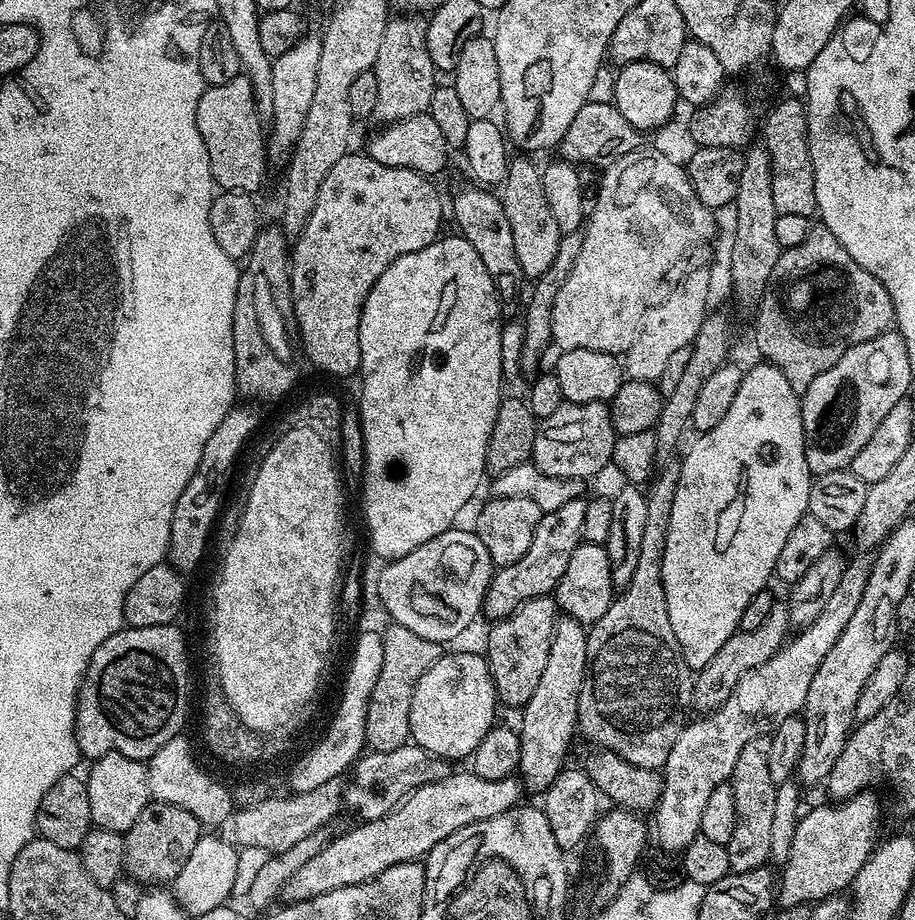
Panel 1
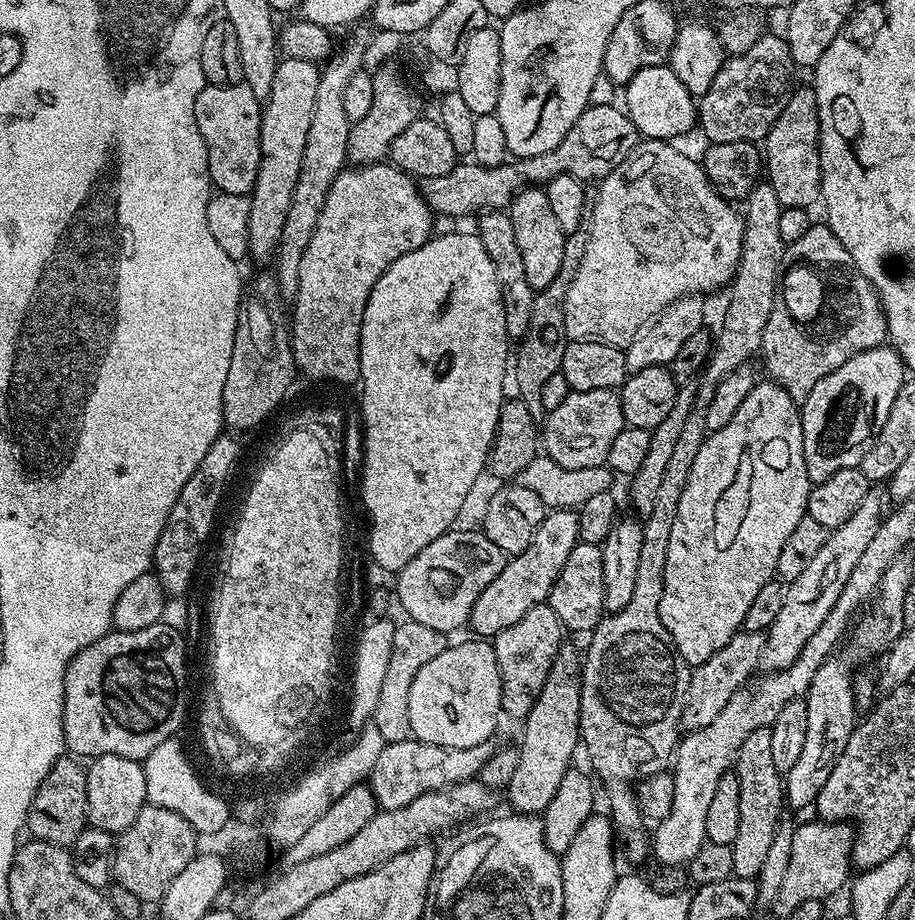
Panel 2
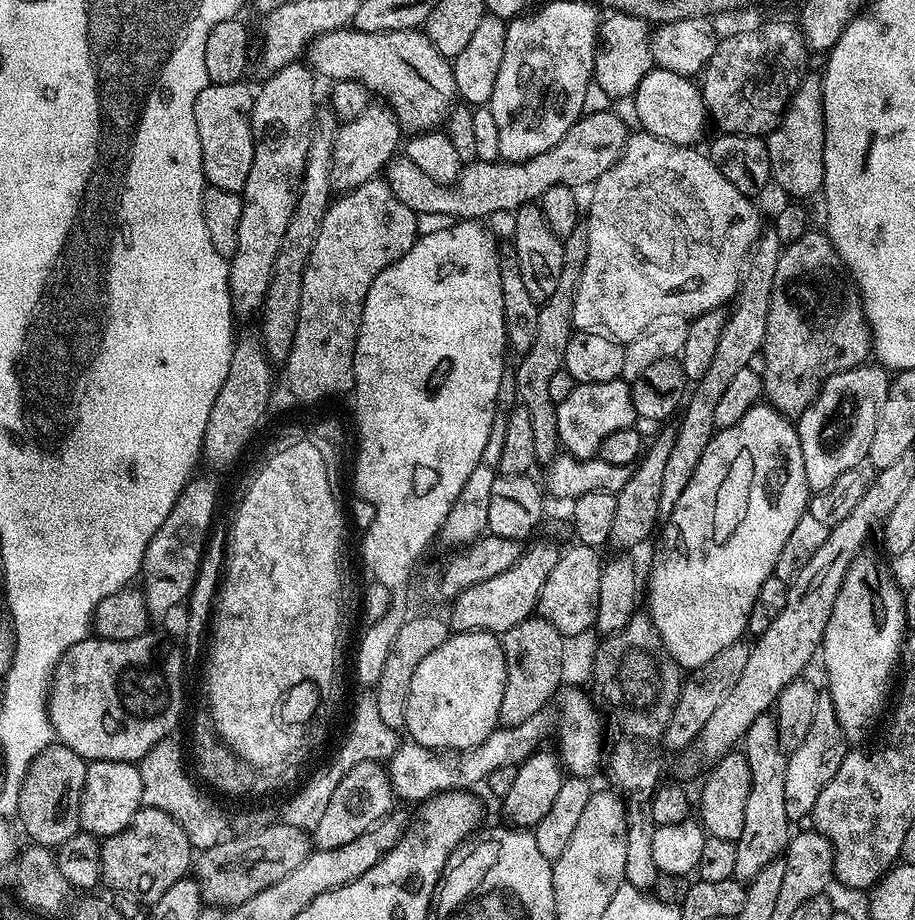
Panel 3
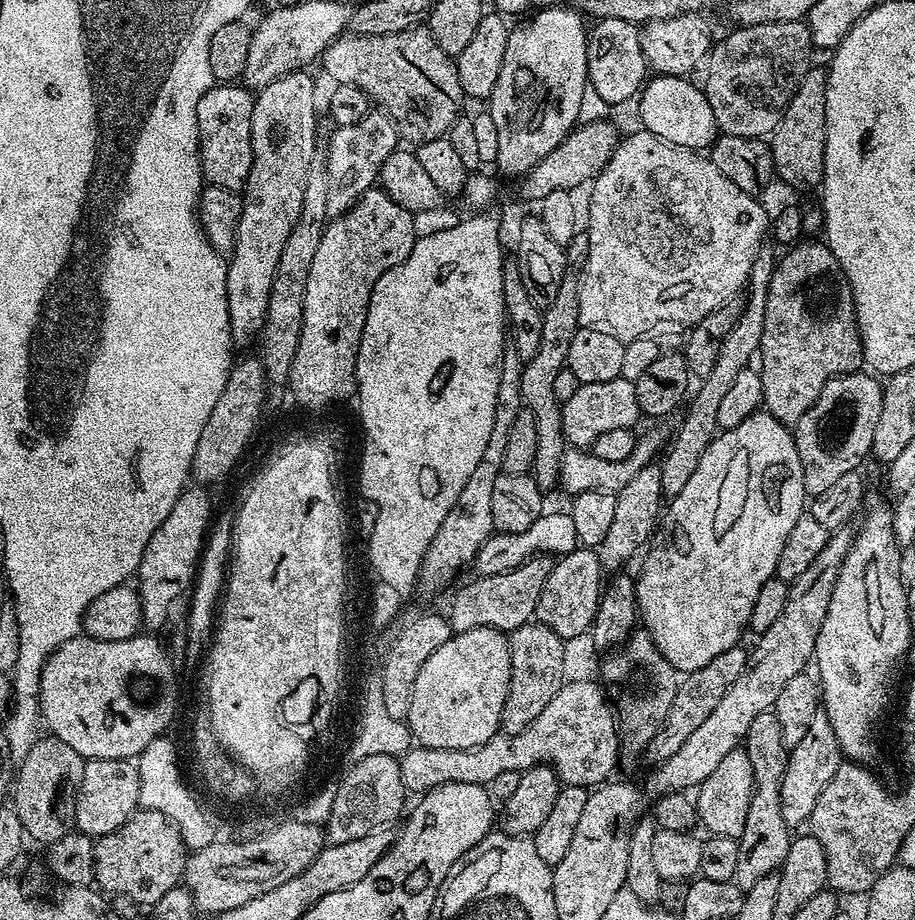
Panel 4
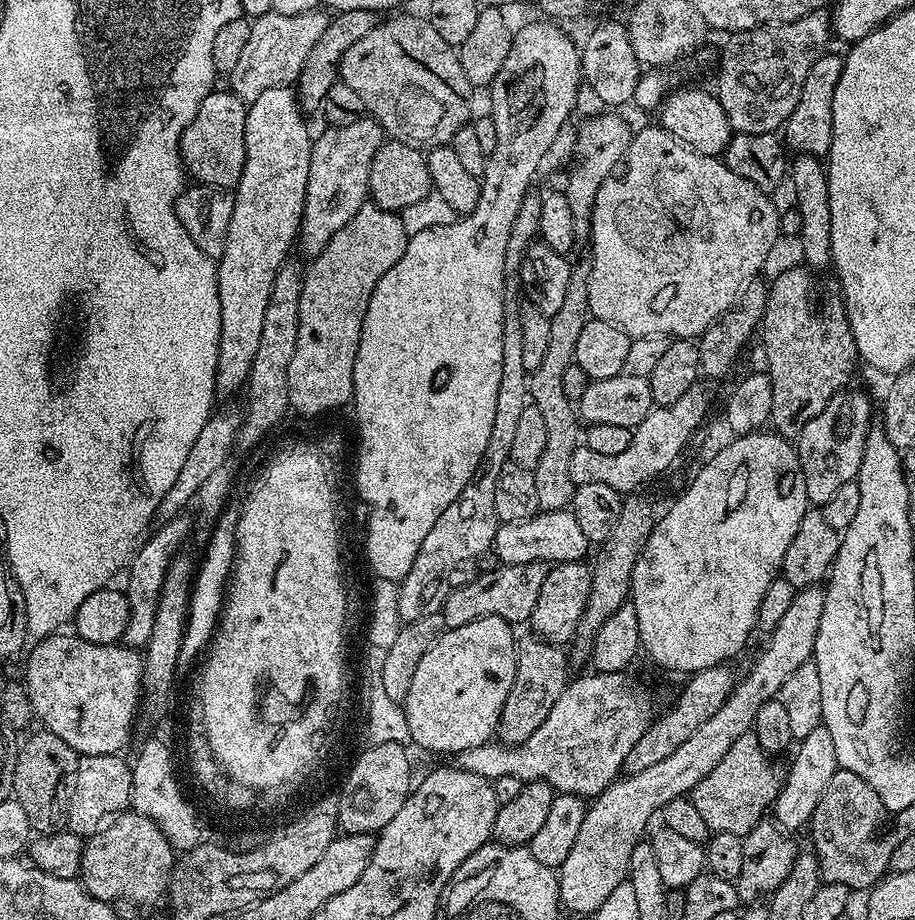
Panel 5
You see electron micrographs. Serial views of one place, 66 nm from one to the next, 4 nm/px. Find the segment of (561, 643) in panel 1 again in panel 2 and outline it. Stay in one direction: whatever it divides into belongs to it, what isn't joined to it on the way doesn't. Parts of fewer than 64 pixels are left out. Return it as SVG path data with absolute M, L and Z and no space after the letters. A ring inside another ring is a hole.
M562 646L558 650L558 654L554 658L554 666L550 670L550 674L546 678L546 684L542 686L542 694L538 694L538 702L534 702L534 706L530 710L530 714L522 722L522 728L524 728L524 737L518 741L518 747L520 749L520 757L518 758L518 766L514 773L514 778L510 778L510 786L506 790L506 796L508 800L512 803L511 811L516 814L523 814L525 816L534 816L537 814L542 814L546 810L546 806L550 806L551 799L554 798L554 794L558 791L558 786L562 782L562 778L567 774L568 769L573 767L574 760L572 760L572 755L575 754L576 748L578 752L578 745L581 743L580 738L580 670L582 667L582 656L578 651L575 652L574 649L568 648L569 646Z

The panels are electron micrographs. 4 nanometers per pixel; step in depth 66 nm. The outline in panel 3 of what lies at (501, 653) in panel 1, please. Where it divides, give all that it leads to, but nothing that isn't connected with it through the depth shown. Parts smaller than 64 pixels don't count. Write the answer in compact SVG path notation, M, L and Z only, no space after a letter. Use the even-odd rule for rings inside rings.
M539 614L527 616L518 626L510 626L510 630L502 633L500 645L506 658L506 690L502 690L500 711L503 727L535 721L536 715L547 706L564 676L564 644L566 637Z

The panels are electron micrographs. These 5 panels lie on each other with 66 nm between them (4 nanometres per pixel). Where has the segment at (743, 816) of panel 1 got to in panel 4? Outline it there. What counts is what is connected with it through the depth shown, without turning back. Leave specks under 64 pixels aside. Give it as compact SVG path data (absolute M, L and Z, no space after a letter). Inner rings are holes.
M775 711L763 712L754 718L750 730L744 735L742 747L750 758L754 783L750 806L746 810L746 822L742 834L738 837L738 870L734 870L734 883L741 890L754 886L754 882L766 878L771 872L779 873L784 865L786 854L790 850L794 836L786 818L782 818L782 778L786 774L789 749L782 742L782 722Z

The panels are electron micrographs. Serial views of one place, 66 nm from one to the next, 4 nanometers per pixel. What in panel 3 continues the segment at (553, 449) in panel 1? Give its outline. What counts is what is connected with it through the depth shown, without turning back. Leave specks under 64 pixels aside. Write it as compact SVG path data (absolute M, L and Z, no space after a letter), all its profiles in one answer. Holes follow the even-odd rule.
M621 378L610 382L577 384L570 394L566 394L564 401L556 405L556 438L567 455L578 460L591 460L599 453L602 442L609 434L614 434L614 430L631 428L637 420L629 381Z

